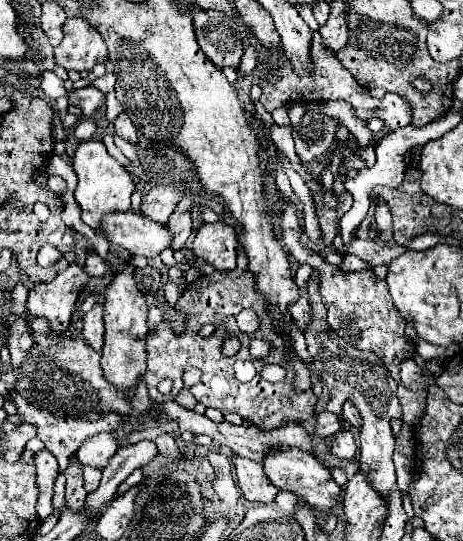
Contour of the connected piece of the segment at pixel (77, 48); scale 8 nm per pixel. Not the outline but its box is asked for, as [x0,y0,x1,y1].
[54,19,108,71]

